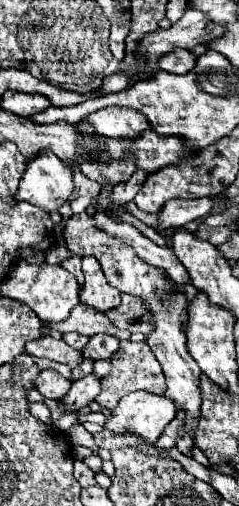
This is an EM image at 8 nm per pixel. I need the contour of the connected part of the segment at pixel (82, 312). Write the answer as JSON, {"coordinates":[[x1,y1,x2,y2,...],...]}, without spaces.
{"coordinates":[[81,303,71,311,69,319,59,321,59,323,51,323,49,329,57,329,59,333,77,331,77,333,89,335,89,337,97,335,97,333,107,333,107,335,113,335,117,339,129,339,129,335,131,335,129,331,121,331,115,325,111,325,111,321,103,313,99,313,91,307,85,307]]}

